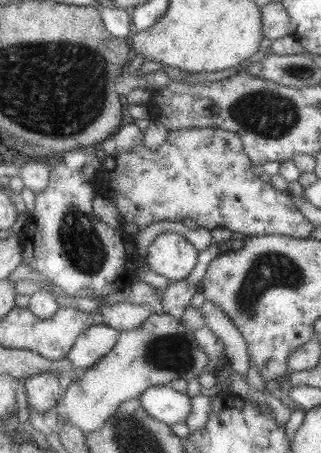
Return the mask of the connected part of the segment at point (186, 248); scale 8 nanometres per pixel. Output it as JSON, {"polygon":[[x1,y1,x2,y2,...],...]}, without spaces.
{"polygon":[[173,232,157,235,146,250,147,266,171,282,187,279,198,259,190,239]]}

